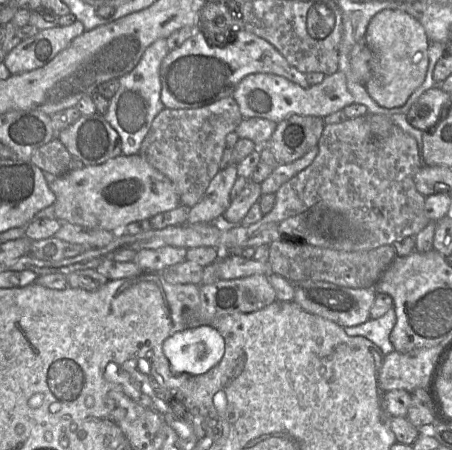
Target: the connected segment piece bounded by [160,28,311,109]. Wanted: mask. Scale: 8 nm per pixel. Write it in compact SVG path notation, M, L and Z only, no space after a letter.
M196 28L196 32L181 46L168 52L160 68L161 101L167 109L199 108L232 96L240 81L256 73L267 73L286 78L308 89L306 75L290 65L269 42L240 28L226 43L212 44Z

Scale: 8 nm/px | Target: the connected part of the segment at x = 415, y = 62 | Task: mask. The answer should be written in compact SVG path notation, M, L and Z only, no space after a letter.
M386 9L372 18L364 41L372 53L371 77L365 83L369 95L384 108L403 106L425 80L430 40L424 27L404 11Z

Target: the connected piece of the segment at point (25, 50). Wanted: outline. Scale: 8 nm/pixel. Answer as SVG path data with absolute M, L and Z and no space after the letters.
M78 20L69 26L42 30L7 53L4 64L12 75L41 68L84 32Z

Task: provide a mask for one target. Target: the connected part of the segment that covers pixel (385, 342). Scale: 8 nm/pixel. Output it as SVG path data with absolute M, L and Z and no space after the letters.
M393 307L378 319L369 319L358 326L343 327L348 336L362 336L376 346L384 355L394 351L394 347L389 340L390 333L396 324L396 314Z

